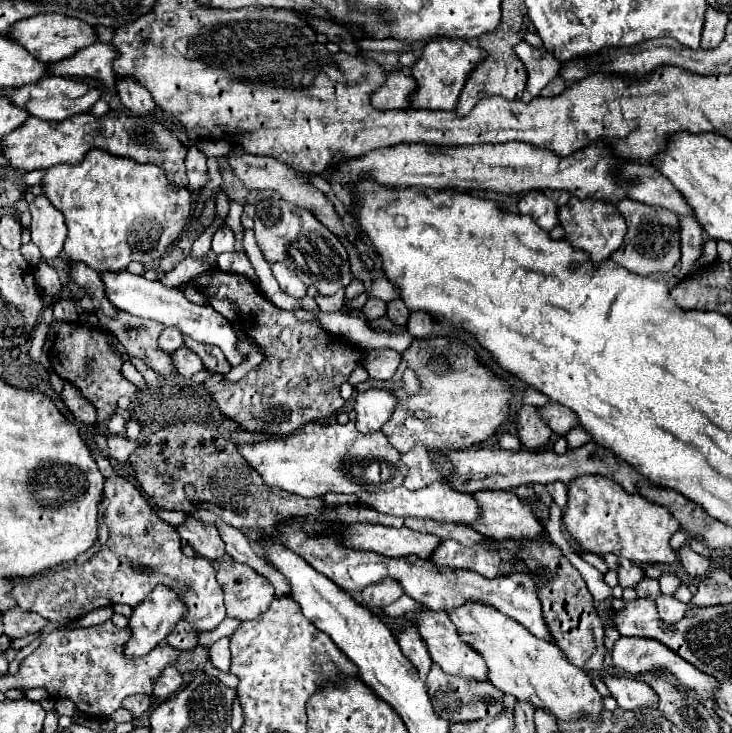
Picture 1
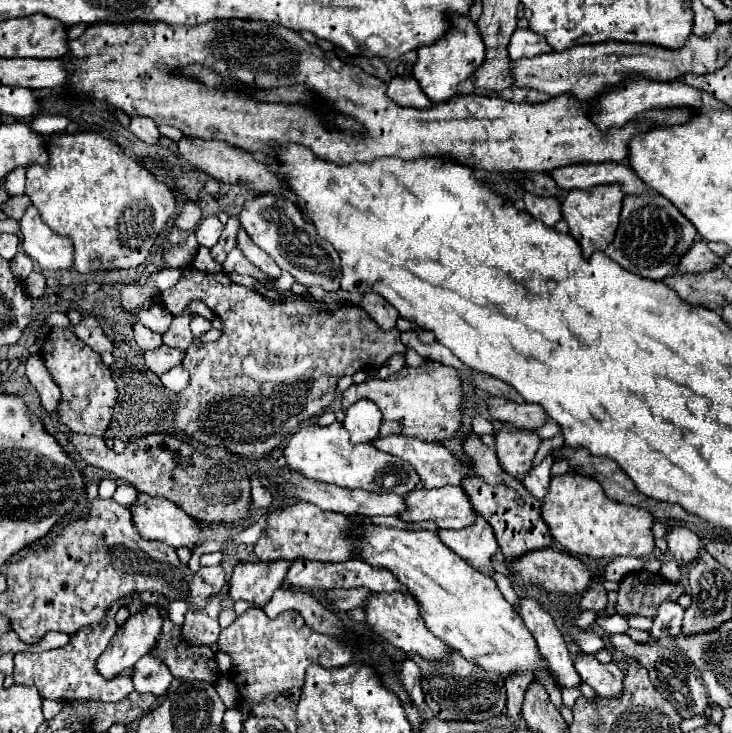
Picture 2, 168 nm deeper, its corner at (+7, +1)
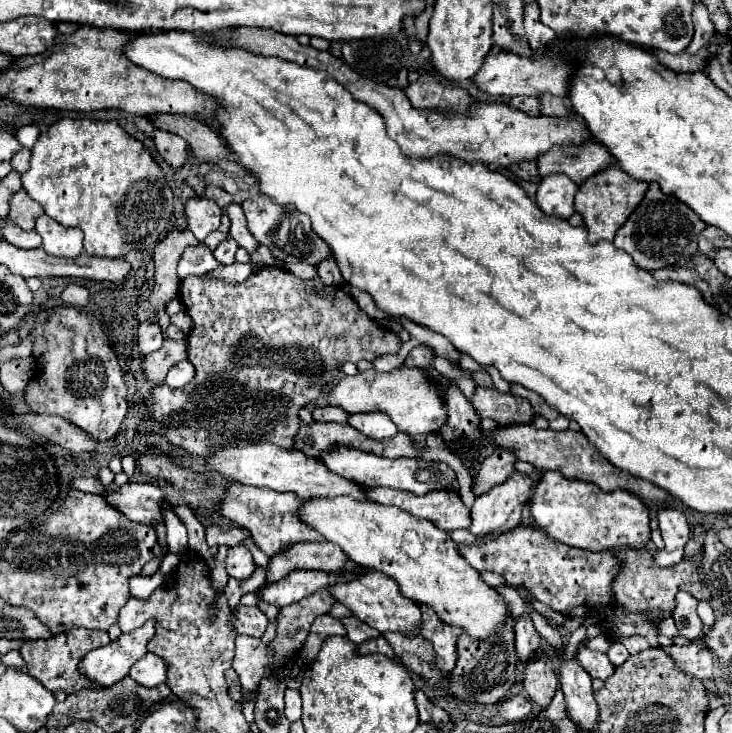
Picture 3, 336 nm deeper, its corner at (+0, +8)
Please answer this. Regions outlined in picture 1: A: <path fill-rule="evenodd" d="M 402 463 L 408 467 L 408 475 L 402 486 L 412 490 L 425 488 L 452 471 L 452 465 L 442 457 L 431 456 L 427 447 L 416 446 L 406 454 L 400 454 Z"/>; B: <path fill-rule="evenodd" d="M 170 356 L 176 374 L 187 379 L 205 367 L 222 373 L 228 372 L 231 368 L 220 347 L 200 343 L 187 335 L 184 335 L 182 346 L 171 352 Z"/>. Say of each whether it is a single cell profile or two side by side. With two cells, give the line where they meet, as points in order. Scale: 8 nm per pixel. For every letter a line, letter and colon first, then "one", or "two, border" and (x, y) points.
A: one
B: two, border (182, 346), (190, 348), (205, 366)

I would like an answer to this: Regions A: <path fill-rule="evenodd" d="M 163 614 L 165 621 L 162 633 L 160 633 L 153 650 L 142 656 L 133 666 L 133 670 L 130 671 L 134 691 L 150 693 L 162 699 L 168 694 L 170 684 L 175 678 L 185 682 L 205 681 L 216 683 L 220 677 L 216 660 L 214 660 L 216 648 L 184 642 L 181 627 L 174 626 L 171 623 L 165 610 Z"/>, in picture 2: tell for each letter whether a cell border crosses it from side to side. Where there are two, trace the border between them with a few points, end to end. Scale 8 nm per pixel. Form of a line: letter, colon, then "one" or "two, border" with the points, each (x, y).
A: two, border (151, 651), (167, 666), (174, 678)

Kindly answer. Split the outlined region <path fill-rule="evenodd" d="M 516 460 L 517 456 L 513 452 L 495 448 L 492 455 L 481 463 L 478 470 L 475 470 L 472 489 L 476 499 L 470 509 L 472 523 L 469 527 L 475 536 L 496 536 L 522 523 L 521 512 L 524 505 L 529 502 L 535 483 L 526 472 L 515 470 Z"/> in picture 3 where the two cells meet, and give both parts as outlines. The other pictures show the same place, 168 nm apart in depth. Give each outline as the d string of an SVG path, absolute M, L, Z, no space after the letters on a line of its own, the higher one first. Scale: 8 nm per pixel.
M495 448L492 455L475 470L472 489L475 497L491 491L492 487L503 483L516 471L514 462L517 456L507 449Z
M515 471L503 483L495 485L491 491L476 497L473 507L470 509L472 519L469 530L478 537L490 537L509 531L522 523L524 505L529 502L534 488L533 479L526 472Z

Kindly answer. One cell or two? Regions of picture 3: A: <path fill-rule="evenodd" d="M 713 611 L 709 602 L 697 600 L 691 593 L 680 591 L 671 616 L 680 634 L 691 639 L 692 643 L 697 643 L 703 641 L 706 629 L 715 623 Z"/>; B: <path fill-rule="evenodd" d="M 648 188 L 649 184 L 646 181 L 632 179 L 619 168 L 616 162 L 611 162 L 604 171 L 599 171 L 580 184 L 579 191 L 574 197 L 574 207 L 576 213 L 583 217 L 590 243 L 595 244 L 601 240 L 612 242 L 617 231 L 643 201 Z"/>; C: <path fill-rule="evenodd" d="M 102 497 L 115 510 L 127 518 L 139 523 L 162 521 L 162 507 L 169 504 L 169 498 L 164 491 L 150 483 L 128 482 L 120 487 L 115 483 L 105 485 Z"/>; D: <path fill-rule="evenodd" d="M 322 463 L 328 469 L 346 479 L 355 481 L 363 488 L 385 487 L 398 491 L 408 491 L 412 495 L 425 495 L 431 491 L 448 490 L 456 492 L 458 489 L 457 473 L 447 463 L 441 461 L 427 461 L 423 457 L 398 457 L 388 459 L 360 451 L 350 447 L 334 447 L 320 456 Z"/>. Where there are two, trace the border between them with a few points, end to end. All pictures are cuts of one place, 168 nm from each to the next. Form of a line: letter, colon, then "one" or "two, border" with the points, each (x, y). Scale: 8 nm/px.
A: two, border (700, 601), (697, 604), (697, 614), (705, 629)
B: one
C: one
D: one

